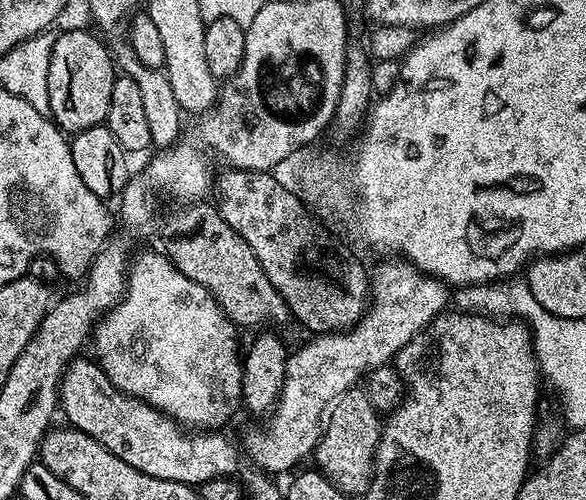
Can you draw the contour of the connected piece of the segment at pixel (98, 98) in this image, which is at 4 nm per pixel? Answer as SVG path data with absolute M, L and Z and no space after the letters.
M81 28L62 31L51 50L51 70L47 70L47 98L51 98L49 116L66 134L76 134L96 124L104 124L107 110L111 110L115 65L110 49L105 49L101 45L102 37L97 36Z

